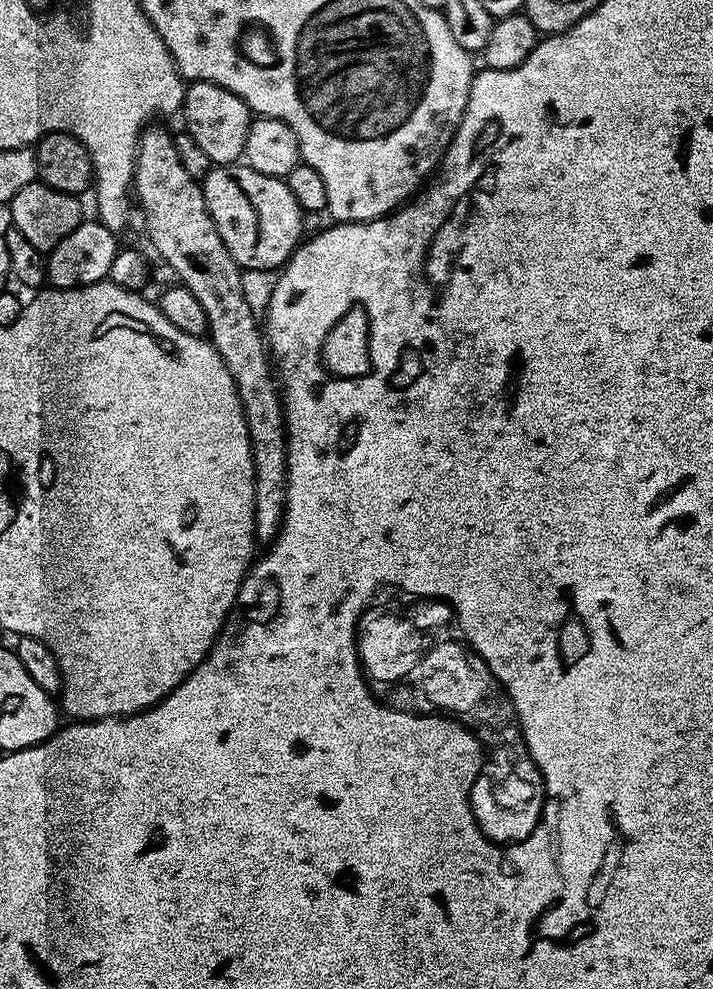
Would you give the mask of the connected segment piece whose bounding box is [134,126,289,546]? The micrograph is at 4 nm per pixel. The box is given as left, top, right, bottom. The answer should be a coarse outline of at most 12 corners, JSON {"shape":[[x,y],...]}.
{"shape":[[144,129],[134,196],[198,298],[252,443],[254,540],[284,521],[282,393],[241,265],[173,133]]}

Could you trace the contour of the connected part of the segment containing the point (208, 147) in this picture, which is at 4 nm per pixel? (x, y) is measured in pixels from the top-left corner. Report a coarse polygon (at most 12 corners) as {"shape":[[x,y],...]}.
{"shape":[[205,80],[184,89],[183,127],[213,165],[244,155],[253,113]]}

